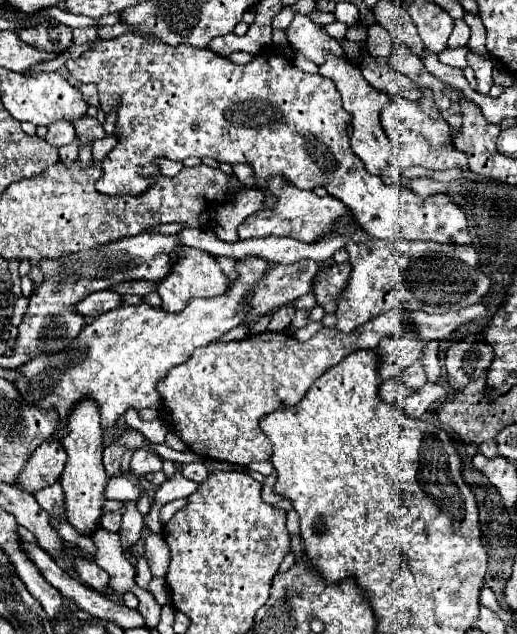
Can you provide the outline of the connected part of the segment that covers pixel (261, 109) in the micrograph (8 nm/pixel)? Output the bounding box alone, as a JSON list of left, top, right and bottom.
[67,34,469,244]

